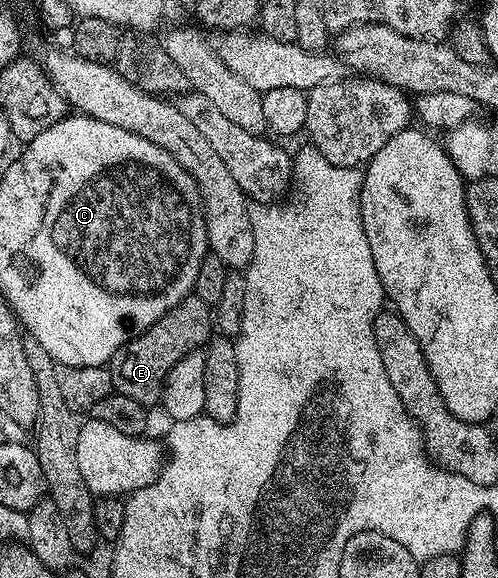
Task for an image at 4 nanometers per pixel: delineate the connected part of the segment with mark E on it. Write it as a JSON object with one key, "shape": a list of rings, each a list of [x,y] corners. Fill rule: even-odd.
{"shape":[[[191,294],[180,305],[176,305],[160,321],[156,321],[147,331],[133,336],[110,358],[108,364],[110,376],[117,394],[132,397],[132,401],[140,401],[147,409],[153,408],[162,397],[166,387],[166,379],[171,369],[184,356],[193,351],[205,348],[212,338],[212,307],[199,295]]]}

